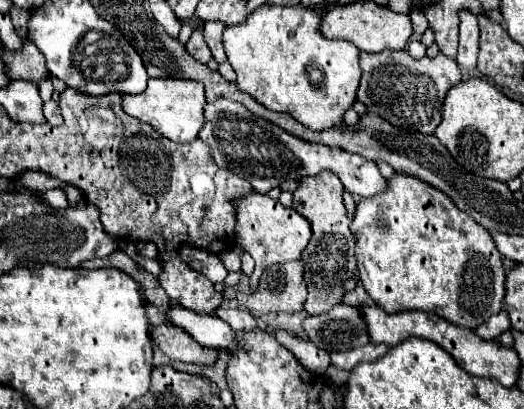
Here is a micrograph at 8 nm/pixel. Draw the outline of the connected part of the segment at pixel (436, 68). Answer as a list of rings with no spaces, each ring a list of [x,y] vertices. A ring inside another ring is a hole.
[[[385,49],[375,55],[361,53],[361,71],[363,75],[357,89],[357,99],[365,103],[367,111],[377,113],[391,125],[419,133],[433,133],[437,129],[449,87],[461,83],[461,71],[457,63],[441,53],[433,59],[413,59],[405,49]]]

